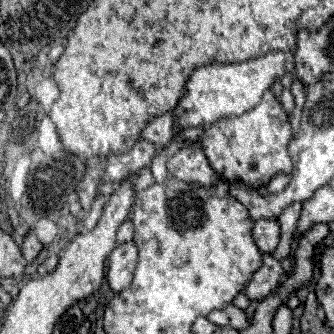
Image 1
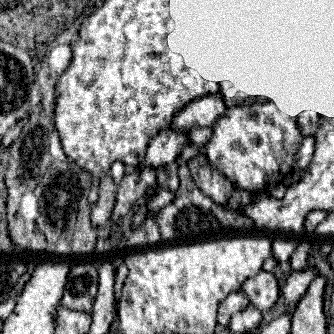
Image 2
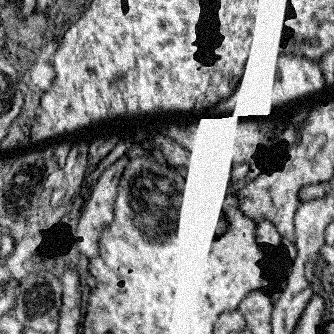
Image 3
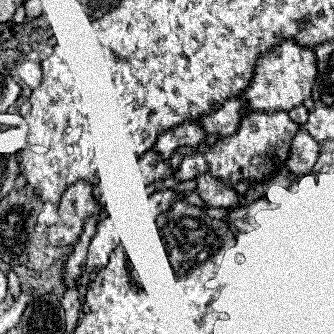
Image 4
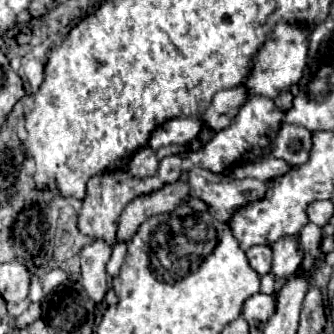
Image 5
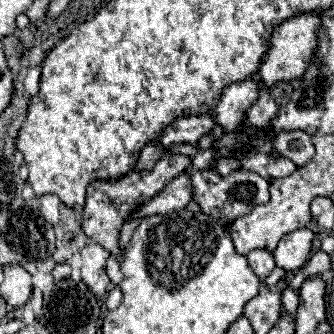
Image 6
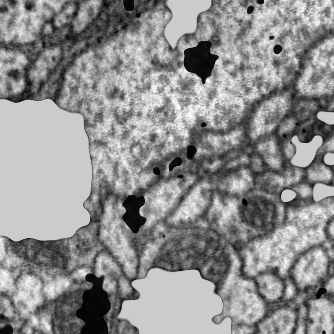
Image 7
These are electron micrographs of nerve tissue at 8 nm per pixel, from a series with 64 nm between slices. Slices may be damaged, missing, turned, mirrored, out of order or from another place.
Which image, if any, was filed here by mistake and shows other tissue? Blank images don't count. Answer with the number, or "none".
none

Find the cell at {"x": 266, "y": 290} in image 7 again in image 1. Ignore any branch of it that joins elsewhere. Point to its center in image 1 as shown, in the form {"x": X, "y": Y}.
{"x": 266, "y": 234}

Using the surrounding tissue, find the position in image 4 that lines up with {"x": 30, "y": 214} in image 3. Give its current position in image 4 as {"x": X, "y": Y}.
{"x": 29, "y": 246}

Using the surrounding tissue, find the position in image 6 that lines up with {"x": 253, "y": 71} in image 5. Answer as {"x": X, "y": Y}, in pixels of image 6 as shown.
{"x": 253, "y": 71}

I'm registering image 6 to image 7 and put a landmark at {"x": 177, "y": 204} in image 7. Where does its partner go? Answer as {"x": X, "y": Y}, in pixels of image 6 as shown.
{"x": 161, "y": 191}

